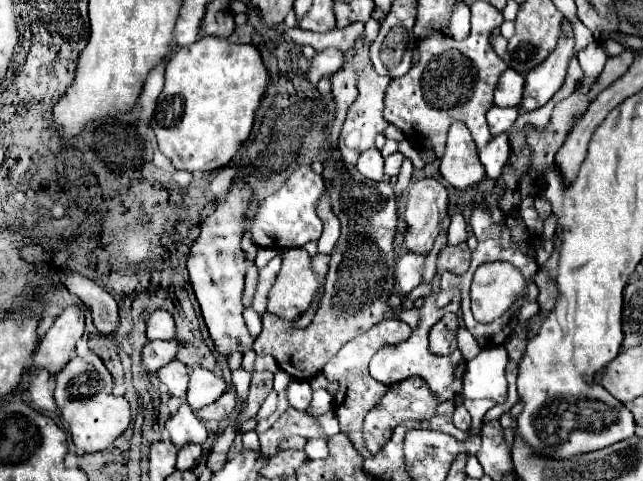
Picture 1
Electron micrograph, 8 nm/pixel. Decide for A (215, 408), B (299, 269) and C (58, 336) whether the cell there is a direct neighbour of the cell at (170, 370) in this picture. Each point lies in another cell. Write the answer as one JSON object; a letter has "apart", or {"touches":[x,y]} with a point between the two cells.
{"A":"apart","B":"apart","C":"apart"}

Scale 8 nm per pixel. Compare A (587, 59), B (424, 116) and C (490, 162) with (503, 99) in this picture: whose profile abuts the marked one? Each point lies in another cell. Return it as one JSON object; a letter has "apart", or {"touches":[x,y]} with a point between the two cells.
{"A":"apart","B":{"touches":[496,84]},"C":"apart"}

